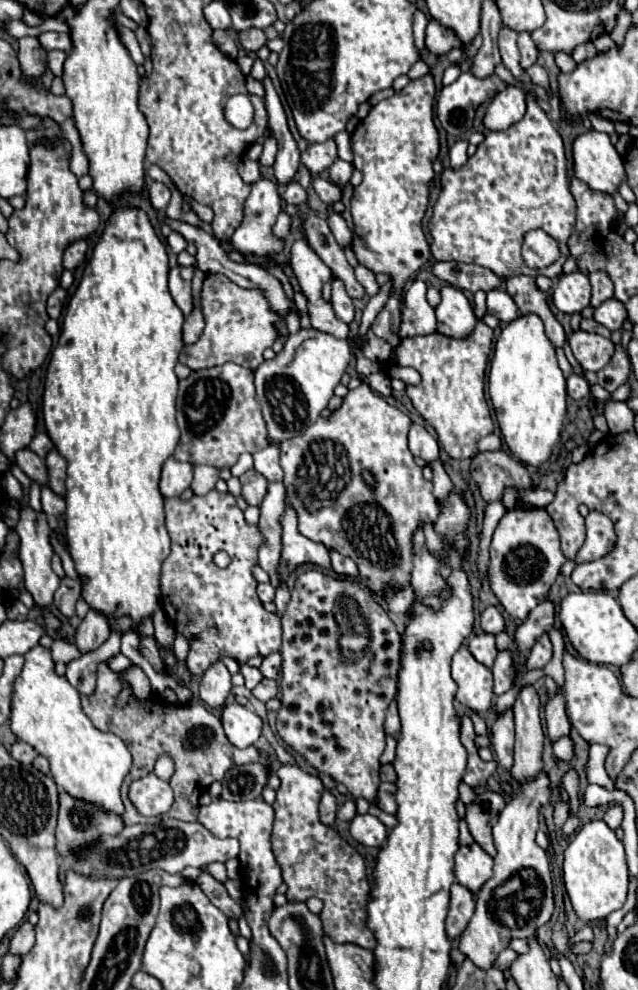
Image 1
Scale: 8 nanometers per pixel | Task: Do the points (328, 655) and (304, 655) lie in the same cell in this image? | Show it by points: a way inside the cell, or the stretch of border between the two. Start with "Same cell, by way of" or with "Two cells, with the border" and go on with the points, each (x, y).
Same cell, by way of (316, 655)

